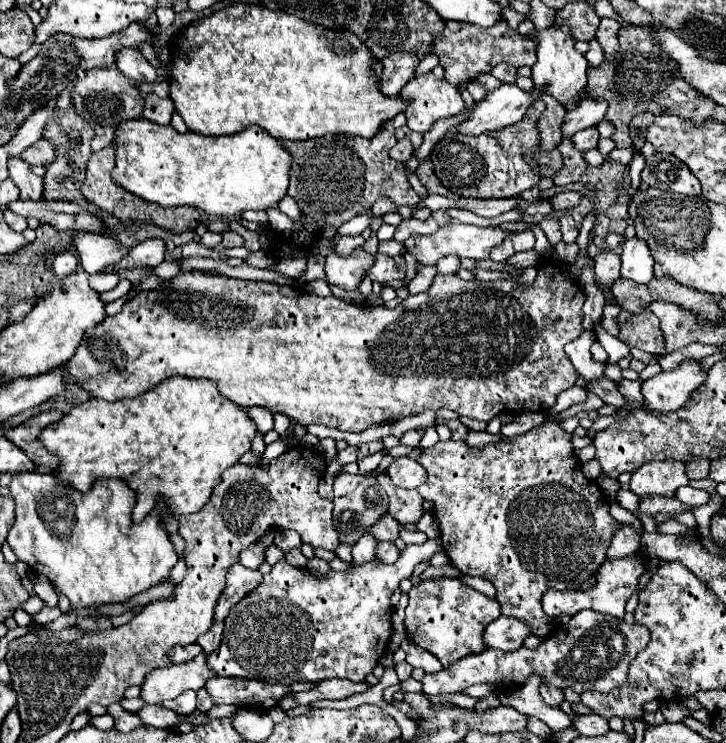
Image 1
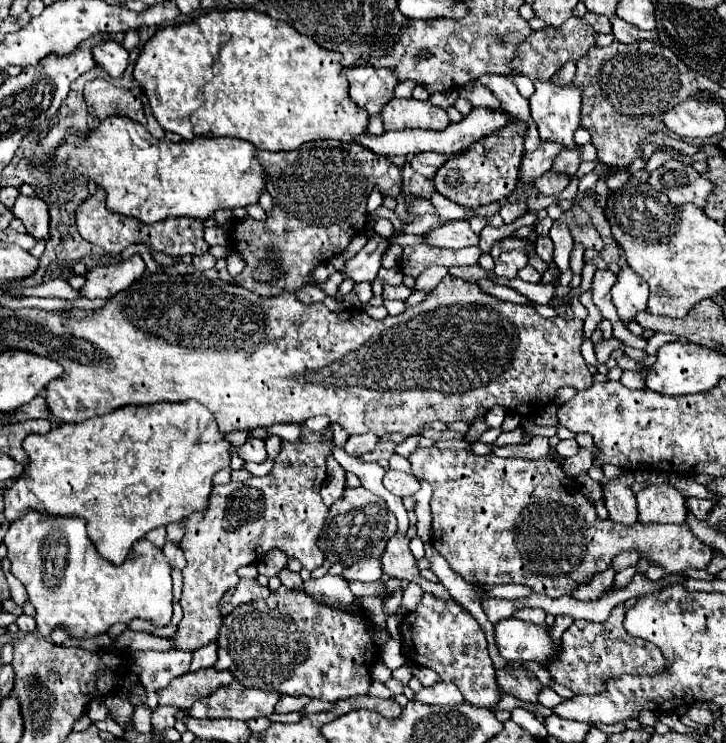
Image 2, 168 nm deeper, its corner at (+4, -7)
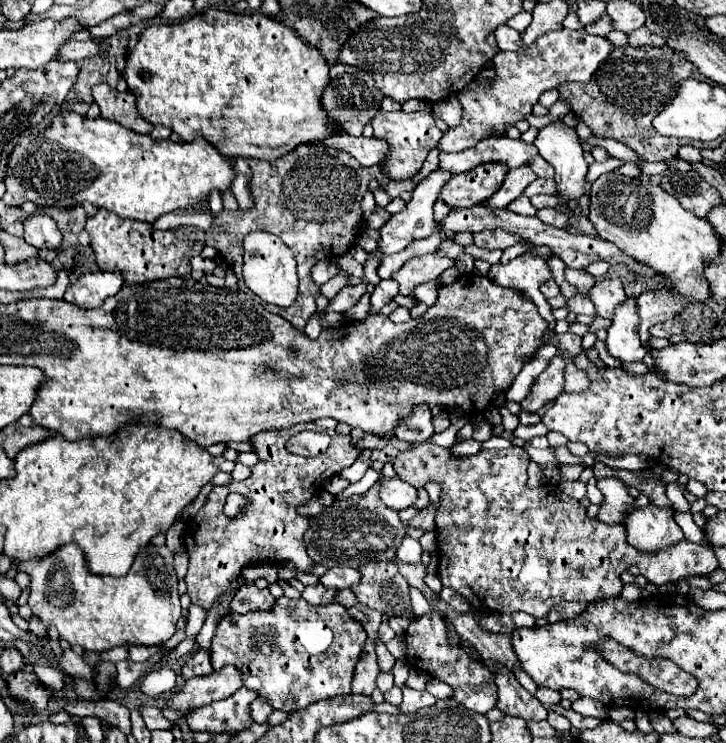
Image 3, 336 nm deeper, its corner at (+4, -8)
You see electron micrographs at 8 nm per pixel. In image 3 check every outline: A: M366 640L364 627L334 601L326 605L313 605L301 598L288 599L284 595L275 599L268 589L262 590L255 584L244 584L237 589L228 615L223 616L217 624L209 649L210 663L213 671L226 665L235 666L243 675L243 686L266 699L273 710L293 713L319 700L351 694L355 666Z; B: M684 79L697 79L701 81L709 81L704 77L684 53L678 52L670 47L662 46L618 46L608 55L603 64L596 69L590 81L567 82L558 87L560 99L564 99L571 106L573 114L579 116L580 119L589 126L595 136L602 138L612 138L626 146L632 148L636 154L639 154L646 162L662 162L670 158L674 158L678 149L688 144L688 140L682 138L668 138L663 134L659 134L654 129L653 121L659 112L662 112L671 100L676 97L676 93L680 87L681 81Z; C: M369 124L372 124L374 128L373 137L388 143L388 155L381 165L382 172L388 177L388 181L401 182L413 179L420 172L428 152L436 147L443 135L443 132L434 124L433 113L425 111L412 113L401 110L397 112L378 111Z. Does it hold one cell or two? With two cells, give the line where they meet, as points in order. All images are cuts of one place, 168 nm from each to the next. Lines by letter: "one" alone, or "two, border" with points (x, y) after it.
A: two, border (275, 599), (268, 609), (248, 611), (246, 613), (229, 613)
B: one
C: one

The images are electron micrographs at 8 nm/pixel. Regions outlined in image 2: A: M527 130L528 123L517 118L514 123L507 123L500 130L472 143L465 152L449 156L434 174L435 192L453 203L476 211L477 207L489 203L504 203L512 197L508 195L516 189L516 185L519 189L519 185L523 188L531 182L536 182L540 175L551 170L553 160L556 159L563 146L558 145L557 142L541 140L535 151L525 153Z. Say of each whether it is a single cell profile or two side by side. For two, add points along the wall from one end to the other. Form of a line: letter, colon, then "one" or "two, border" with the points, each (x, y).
A: two, border (524, 151), (518, 166), (519, 184)

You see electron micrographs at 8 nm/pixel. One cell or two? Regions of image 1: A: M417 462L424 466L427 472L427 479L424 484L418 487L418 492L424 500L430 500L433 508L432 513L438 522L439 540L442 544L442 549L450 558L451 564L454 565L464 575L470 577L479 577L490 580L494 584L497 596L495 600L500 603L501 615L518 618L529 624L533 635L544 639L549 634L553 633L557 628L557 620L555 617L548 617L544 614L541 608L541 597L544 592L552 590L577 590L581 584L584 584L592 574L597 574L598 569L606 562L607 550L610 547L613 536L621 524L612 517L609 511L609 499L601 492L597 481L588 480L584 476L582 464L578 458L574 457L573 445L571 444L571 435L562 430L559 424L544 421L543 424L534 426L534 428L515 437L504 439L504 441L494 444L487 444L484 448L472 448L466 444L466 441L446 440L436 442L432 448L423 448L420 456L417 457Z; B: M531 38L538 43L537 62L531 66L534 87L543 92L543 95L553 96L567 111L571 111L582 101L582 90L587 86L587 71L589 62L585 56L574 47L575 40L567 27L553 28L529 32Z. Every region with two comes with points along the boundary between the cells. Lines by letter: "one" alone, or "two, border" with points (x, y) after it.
A: one
B: one

